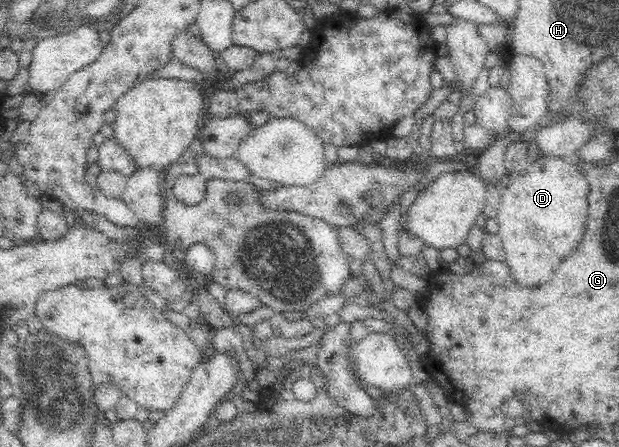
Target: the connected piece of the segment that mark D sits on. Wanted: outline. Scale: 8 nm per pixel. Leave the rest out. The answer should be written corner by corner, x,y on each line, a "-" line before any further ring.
540,157
517,176
512,176
498,206
497,235
503,245
504,262
508,265
510,277
520,287
534,288
546,284
550,280
550,274
560,266
560,262
566,256
570,256
570,252
574,252
574,248
580,244
589,212
586,192
588,192
586,177
582,176
578,168
568,159

